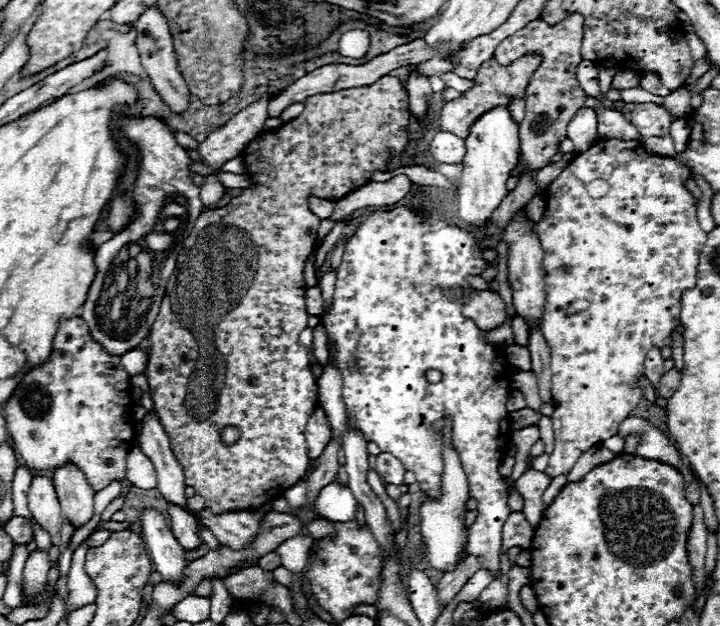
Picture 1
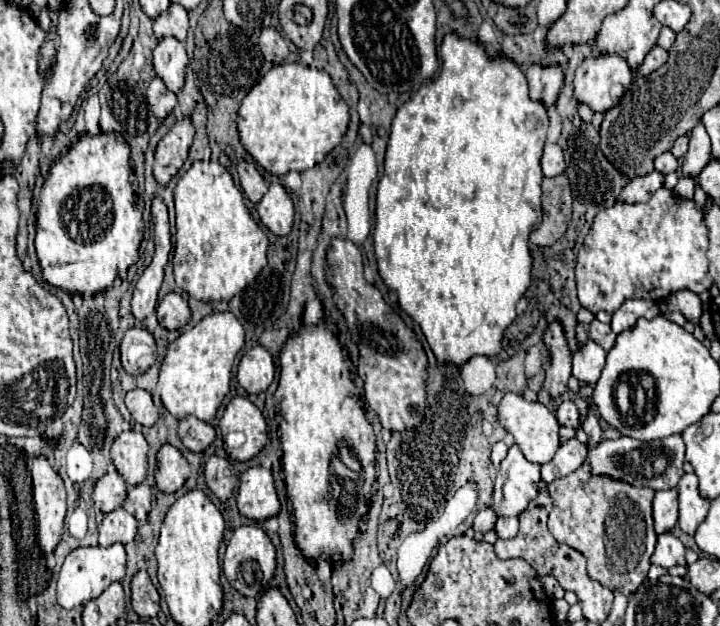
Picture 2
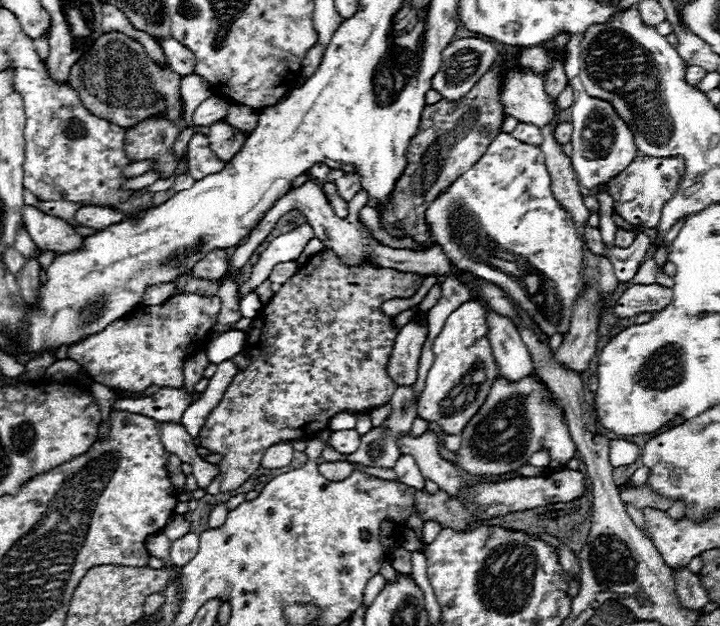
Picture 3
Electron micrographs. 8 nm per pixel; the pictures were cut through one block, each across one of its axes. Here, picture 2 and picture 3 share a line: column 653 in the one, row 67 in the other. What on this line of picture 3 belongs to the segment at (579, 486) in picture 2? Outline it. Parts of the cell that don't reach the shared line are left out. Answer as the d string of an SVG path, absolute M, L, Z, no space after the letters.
M528 46L520 48L518 54L514 52L500 52L496 62L490 66L490 70L472 86L472 90L462 96L456 102L438 100L436 104L426 106L420 118L418 134L408 146L408 166L400 180L396 182L392 202L386 210L386 216L382 218L382 224L386 226L388 234L392 236L410 236L418 242L424 242L428 246L434 244L430 238L430 228L426 224L424 212L430 206L430 202L454 182L460 174L464 174L474 162L486 152L486 146L502 132L502 122L506 118L502 102L500 102L500 66L502 62L514 62L522 70L532 70L534 74L540 74L542 78L552 70L552 58L550 52L544 46Z

